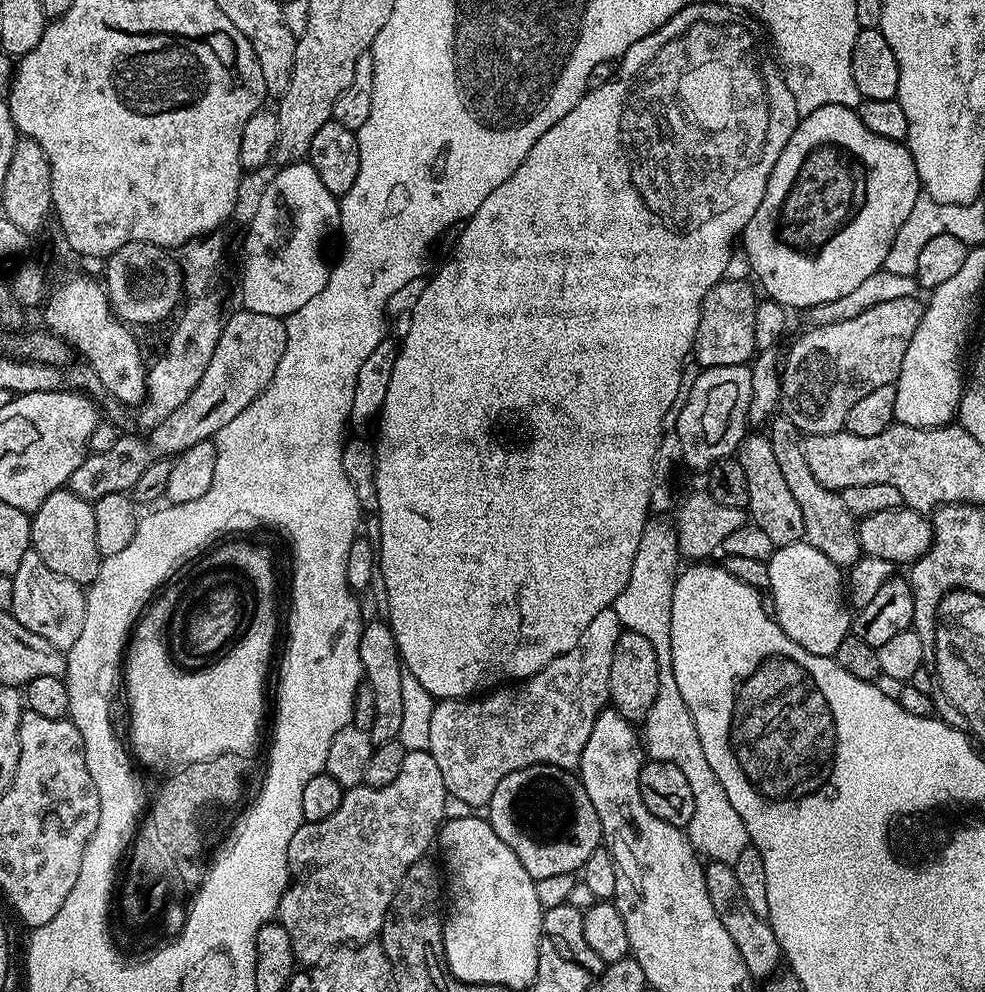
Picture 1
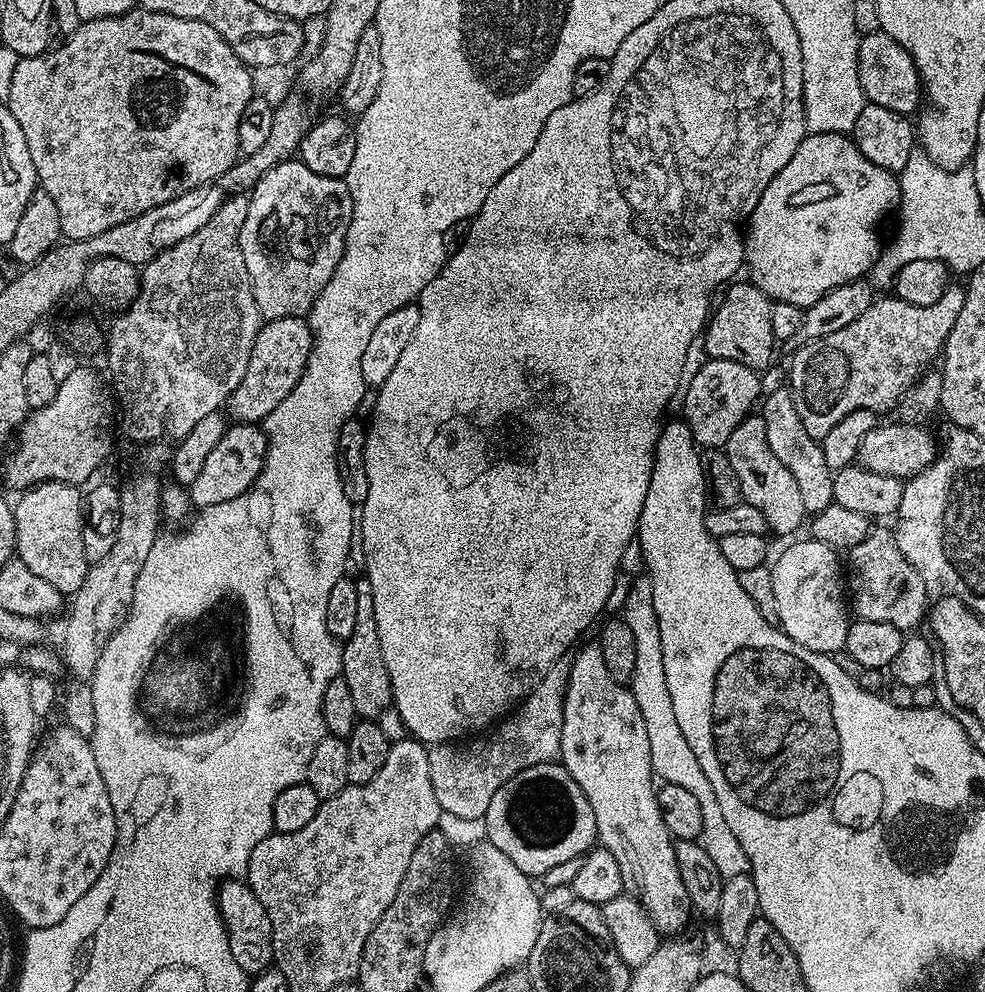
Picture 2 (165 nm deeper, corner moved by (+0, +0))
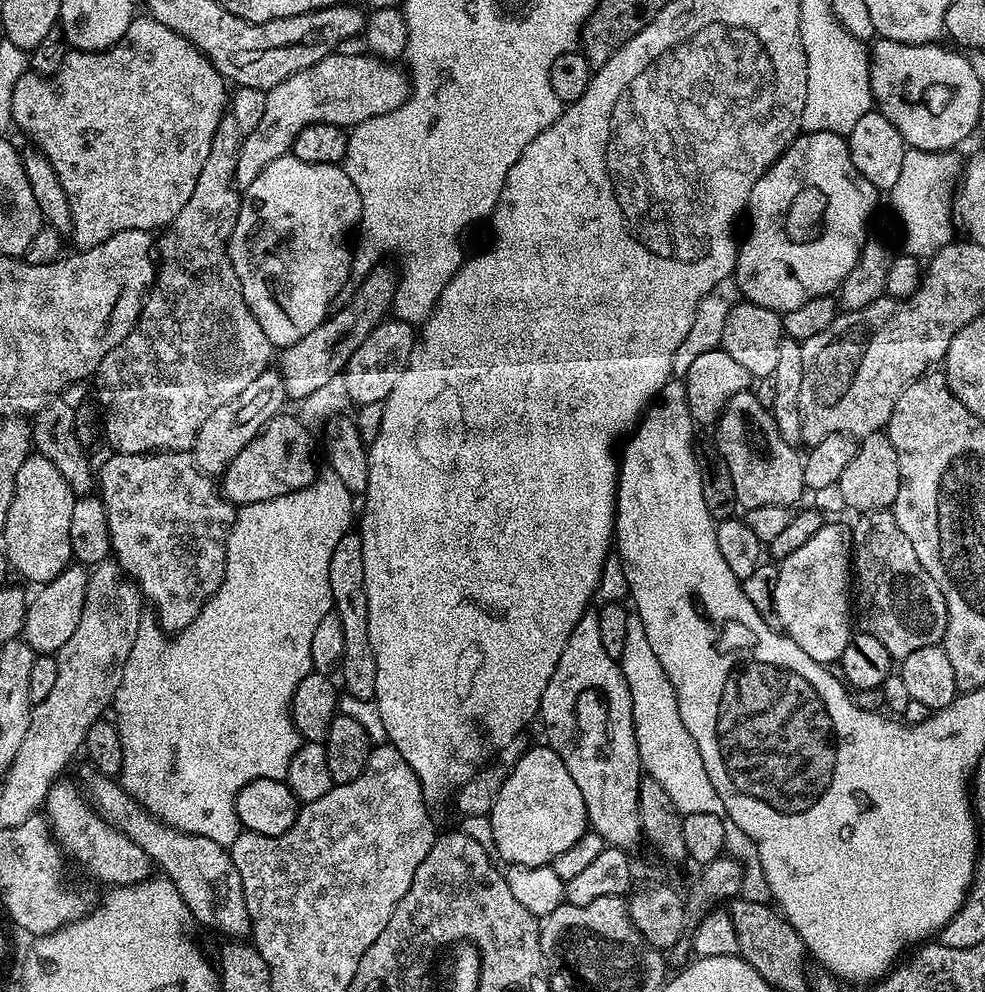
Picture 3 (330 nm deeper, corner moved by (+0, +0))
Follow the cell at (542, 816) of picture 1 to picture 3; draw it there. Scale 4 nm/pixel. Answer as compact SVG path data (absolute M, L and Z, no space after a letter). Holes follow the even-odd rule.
M547 746L529 747L509 767L490 815L496 856L508 864L522 866L551 865L562 850L574 846L590 828L586 802L582 802L582 794L574 778L570 778L570 770L566 770L562 758Z

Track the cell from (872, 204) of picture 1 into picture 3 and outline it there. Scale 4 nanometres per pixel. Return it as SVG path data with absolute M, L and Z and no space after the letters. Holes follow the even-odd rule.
M804 132L797 136L789 148L766 169L762 178L758 178L758 182L754 182L754 190L750 190L746 216L752 221L748 224L748 237L742 240L736 253L736 271L734 273L736 284L740 287L740 296L747 303L766 306L781 314L798 310L811 299L831 297L839 289L841 282L848 277L850 270L854 270L854 262L858 262L858 254L870 238L868 223L871 222L872 215L876 212L876 196L878 197L877 188L870 182L866 182L866 178L862 178L862 174L858 174L858 170L850 158L850 150L845 137L833 132Z

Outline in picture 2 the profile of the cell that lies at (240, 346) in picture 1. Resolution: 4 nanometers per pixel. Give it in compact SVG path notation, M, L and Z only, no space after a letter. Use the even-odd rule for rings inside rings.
M287 316L261 323L250 350L246 374L242 374L242 382L227 400L227 415L242 424L263 422L270 410L274 410L274 406L278 406L278 402L282 402L282 398L286 398L286 394L298 386L311 352L312 334L304 316Z

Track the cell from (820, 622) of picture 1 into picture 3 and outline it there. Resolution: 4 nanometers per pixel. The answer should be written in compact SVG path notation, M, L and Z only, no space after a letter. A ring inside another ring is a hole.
M821 523L818 534L802 542L802 546L794 550L794 554L779 561L778 567L780 573L774 586L774 606L784 635L789 636L798 646L802 646L804 653L810 654L814 662L825 666L835 665L842 650L846 650L848 639L854 631L854 612L850 607L850 573L854 568L851 531L840 524Z

